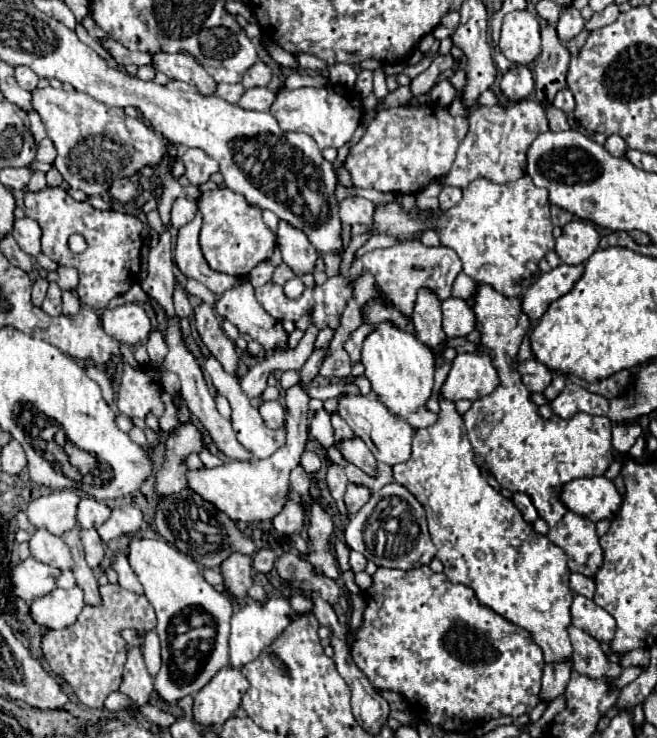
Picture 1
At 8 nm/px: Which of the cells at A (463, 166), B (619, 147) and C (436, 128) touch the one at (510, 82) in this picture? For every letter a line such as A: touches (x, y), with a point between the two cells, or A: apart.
A: touches (520, 99)
B: apart
C: apart

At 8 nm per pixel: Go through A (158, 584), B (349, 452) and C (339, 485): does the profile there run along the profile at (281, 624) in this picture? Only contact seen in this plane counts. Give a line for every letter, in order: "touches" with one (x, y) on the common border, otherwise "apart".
A: touches (229, 636)
B: apart
C: apart

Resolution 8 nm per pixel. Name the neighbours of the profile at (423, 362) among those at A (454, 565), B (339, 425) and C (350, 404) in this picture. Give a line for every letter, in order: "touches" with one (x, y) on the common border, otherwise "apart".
A: touches (428, 426)
B: apart
C: touches (391, 412)

